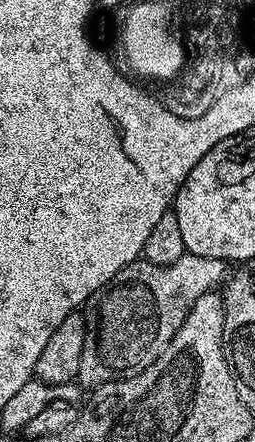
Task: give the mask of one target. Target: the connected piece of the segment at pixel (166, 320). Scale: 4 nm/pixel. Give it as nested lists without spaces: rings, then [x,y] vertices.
[[[187,253],[167,267],[139,261],[120,269],[84,305],[86,336],[77,382],[93,389],[148,369],[170,344],[176,329],[184,325],[192,305],[200,301],[205,291],[215,290],[223,282],[226,267],[223,260]]]

